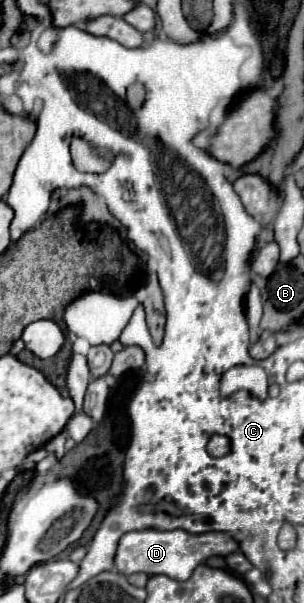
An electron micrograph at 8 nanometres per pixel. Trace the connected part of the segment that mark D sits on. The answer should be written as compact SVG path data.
M135 530L121 536L115 556L115 568L121 574L145 572L149 576L165 574L173 580L187 580L195 566L205 562L209 556L227 556L237 548L237 542L223 532L189 534L185 530Z

